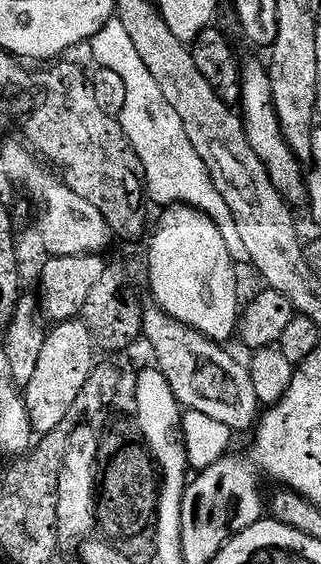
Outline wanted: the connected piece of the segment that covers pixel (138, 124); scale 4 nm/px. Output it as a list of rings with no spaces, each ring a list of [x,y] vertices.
[[[117,17],[107,21],[88,40],[89,47],[95,64],[112,69],[112,73],[118,74],[128,89],[128,101],[124,101],[120,122],[132,149],[136,149],[142,162],[149,202],[181,205],[202,212],[214,222],[216,229],[220,229],[220,237],[224,237],[224,245],[228,245],[228,253],[232,253],[235,264],[249,264],[248,249],[238,232],[232,209],[228,209],[224,197],[216,193],[216,185],[212,185],[212,177],[204,161],[200,161],[200,153],[192,149],[192,141],[188,141],[188,133],[184,133],[184,121],[180,121],[176,109],[172,109],[164,93],[160,93],[160,85],[156,85],[152,73],[148,73],[140,53],[134,47],[132,36],[126,32],[121,21]]]

